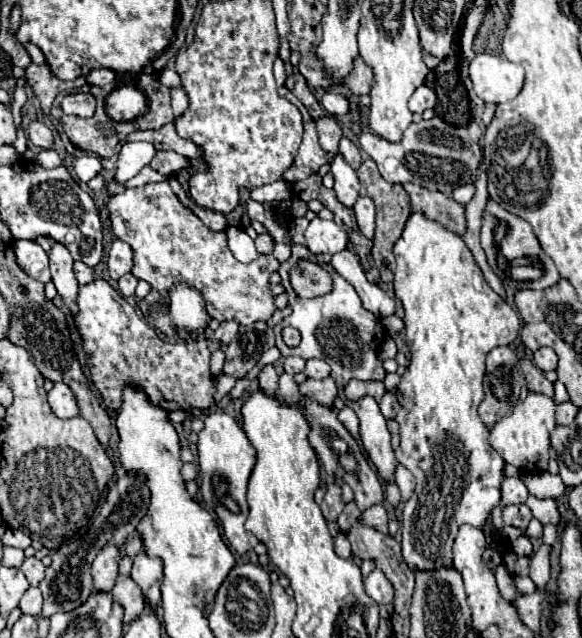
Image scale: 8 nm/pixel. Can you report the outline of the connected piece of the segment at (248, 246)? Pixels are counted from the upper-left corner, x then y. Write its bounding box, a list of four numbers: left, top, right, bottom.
[225,227,259,263]

